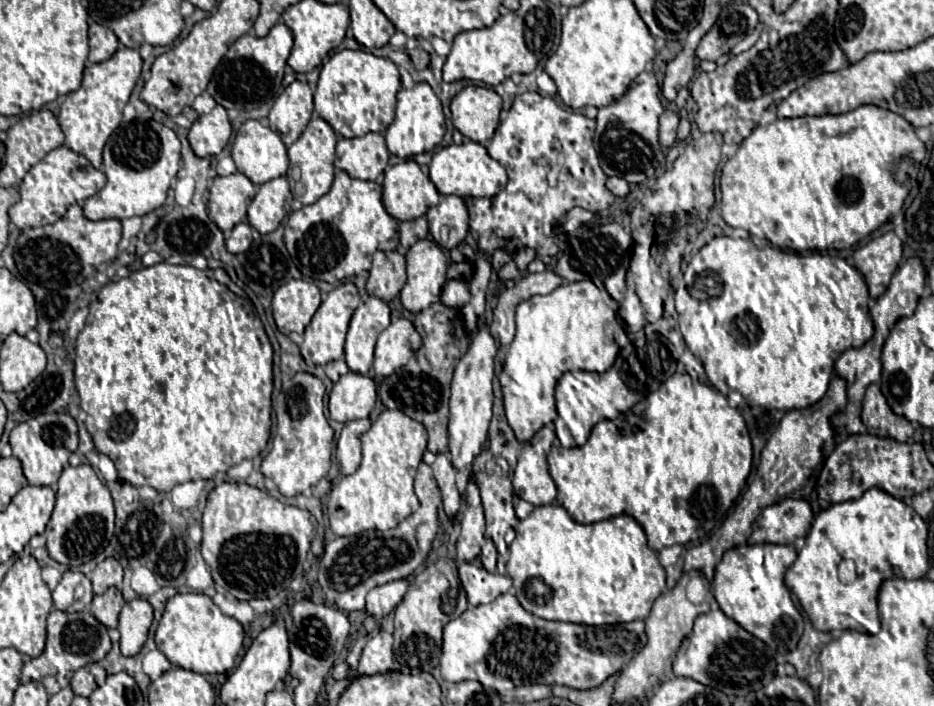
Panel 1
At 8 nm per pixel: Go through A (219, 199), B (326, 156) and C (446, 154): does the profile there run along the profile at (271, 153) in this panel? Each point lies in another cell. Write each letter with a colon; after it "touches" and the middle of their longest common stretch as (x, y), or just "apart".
A: touches (247, 177)
B: touches (288, 160)
C: apart

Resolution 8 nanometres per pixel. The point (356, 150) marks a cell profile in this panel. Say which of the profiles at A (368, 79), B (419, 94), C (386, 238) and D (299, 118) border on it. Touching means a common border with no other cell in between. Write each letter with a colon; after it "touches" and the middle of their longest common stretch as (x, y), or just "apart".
A: touches (361, 135)
B: touches (385, 144)
C: touches (354, 177)
D: apart

